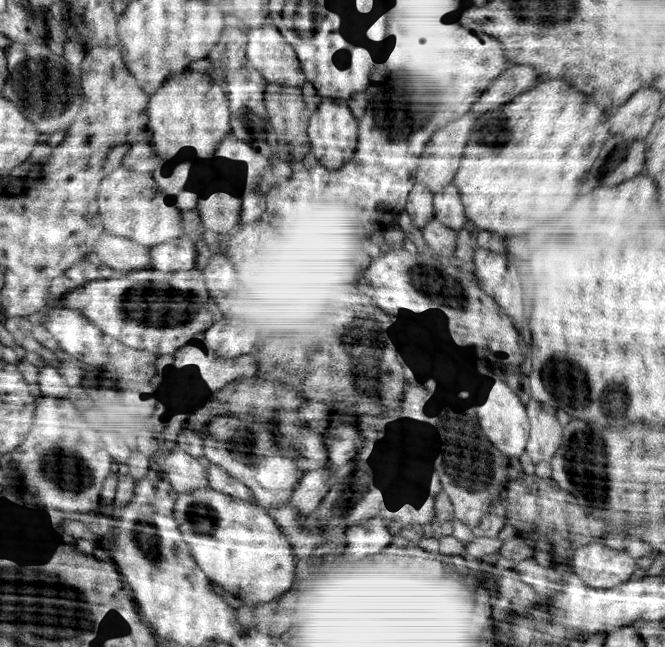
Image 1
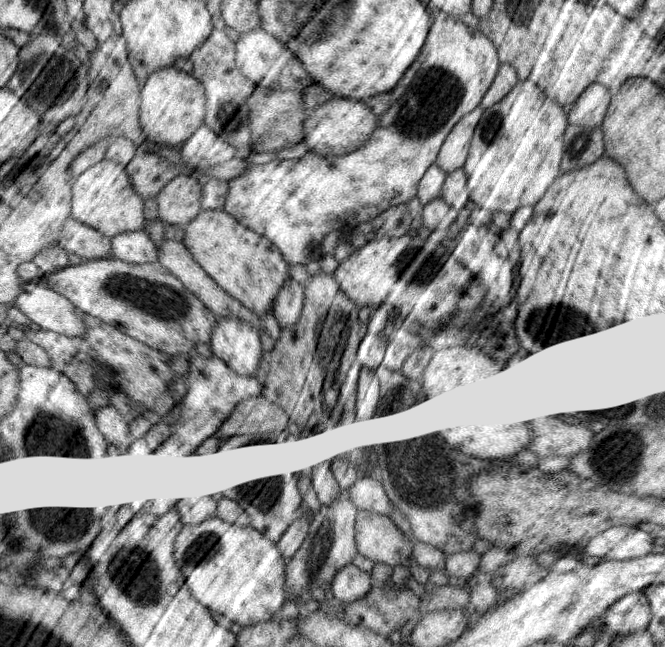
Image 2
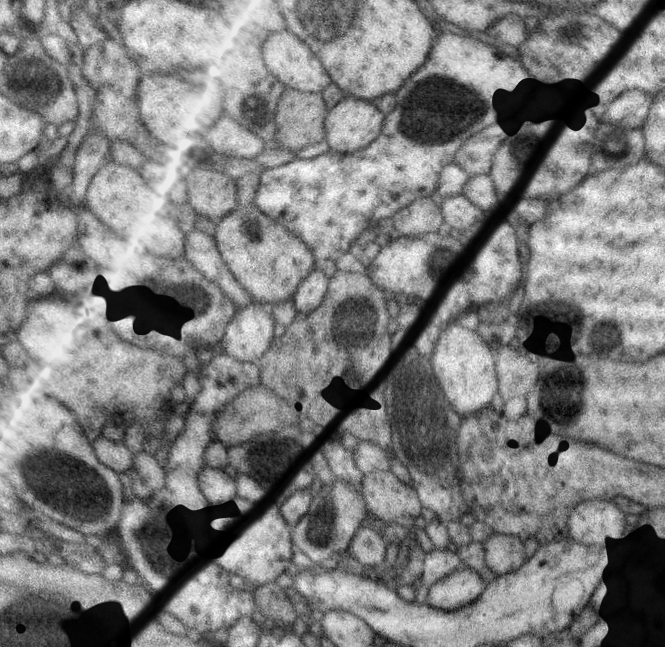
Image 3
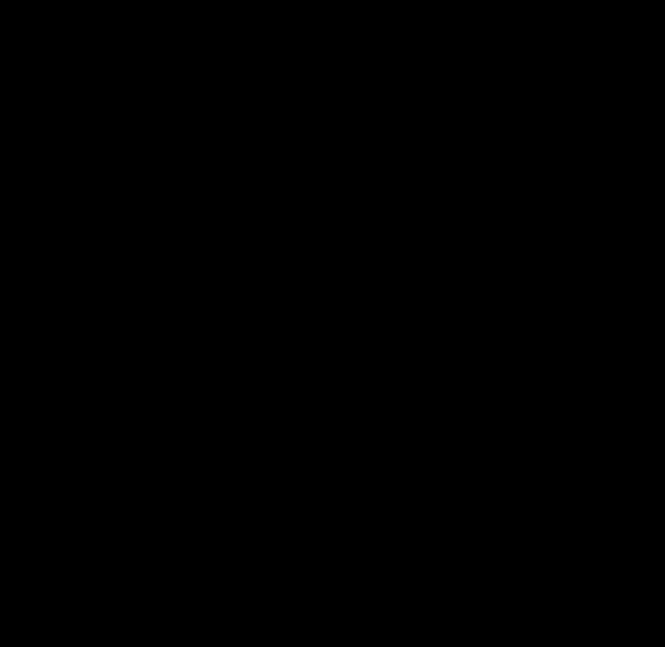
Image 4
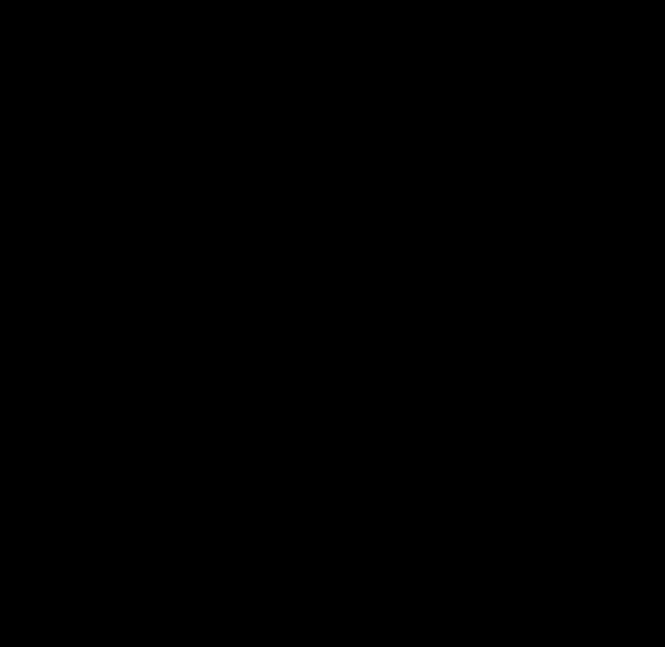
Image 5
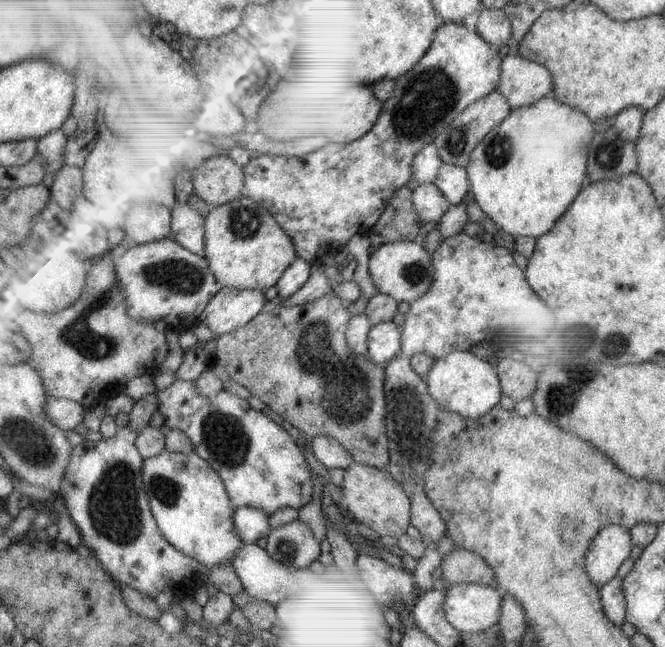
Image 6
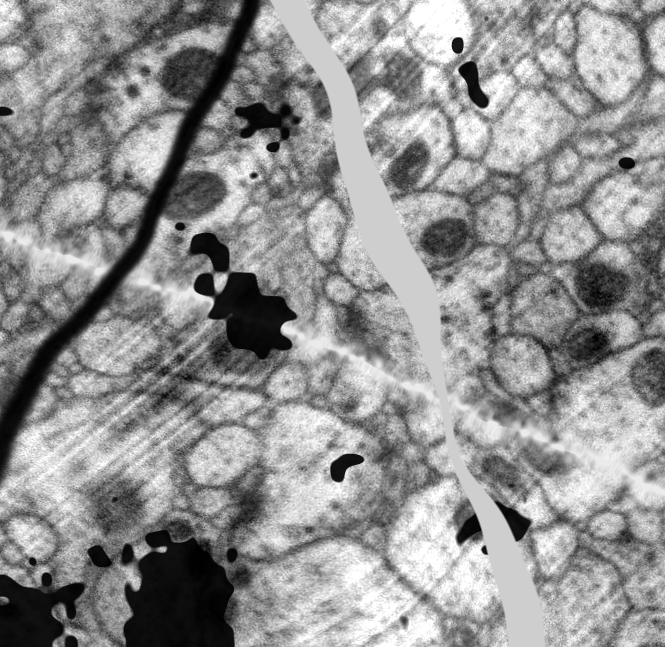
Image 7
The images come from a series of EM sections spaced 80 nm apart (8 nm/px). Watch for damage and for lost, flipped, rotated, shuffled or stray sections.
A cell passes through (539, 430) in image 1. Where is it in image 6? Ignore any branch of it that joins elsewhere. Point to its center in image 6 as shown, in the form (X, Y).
(518, 381)

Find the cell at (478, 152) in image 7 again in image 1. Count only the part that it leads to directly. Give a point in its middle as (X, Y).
(175, 257)

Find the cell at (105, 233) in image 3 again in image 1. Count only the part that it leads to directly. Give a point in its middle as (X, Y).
(125, 257)

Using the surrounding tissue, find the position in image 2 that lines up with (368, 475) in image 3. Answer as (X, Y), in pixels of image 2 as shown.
(358, 512)

